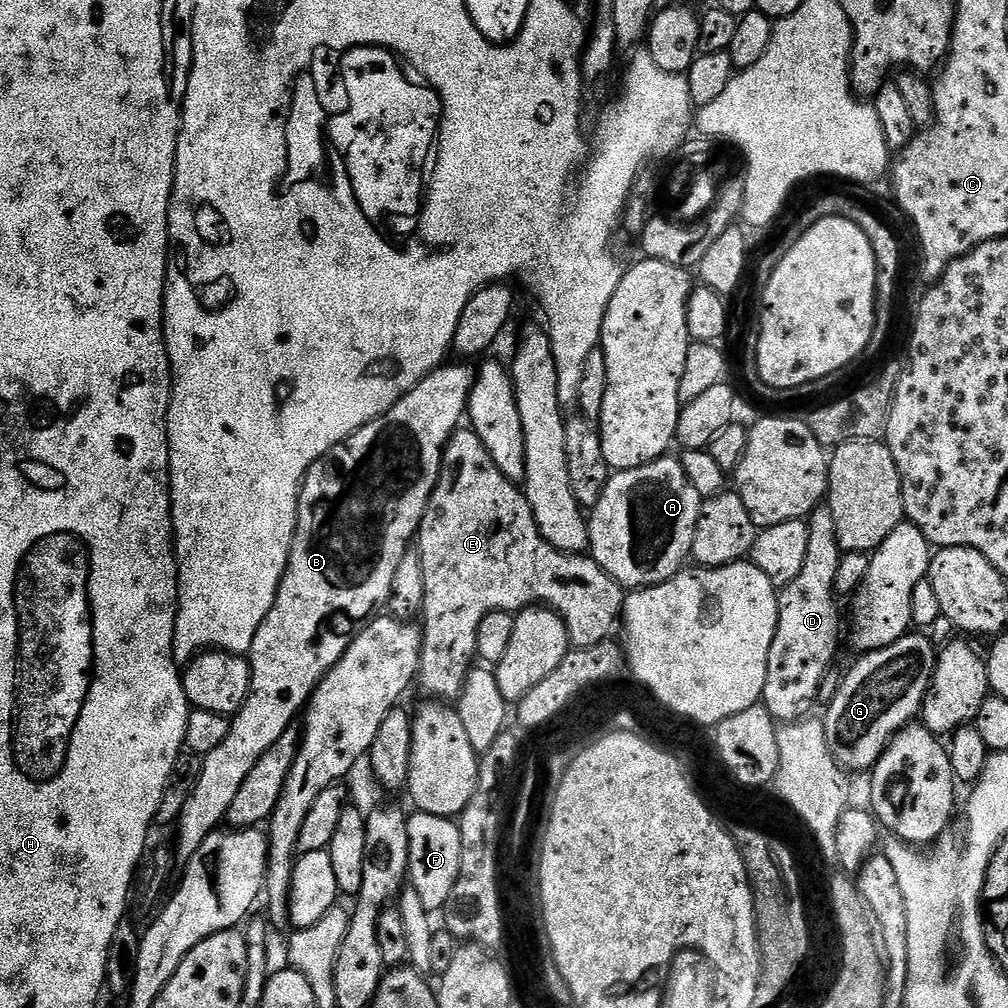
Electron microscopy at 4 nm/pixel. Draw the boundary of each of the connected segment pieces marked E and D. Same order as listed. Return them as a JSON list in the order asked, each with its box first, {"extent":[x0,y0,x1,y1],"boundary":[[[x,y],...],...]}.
[{"extent":[414,427,625,702],"boundary":[[[471,427],[453,432],[444,447],[438,482],[430,494],[414,544],[422,558],[422,578],[426,582],[422,613],[424,641],[418,673],[418,688],[420,684],[428,695],[425,697],[440,702],[459,701],[464,679],[477,659],[476,631],[482,618],[491,612],[519,614],[533,606],[550,608],[564,619],[573,649],[598,646],[621,623],[625,589],[591,555],[560,552],[542,536],[525,493],[494,466],[490,450],[482,446],[482,438]]]},{"extent":[762,506,842,722],"boundary":[[[821,506],[813,510],[806,523],[806,562],[802,562],[798,578],[779,589],[778,626],[774,630],[774,642],[770,642],[770,658],[766,666],[766,686],[762,703],[777,722],[796,722],[811,713],[808,711],[811,710],[812,703],[817,703],[822,682],[833,671],[832,663],[835,662],[836,651],[840,648],[840,608],[836,605],[836,579],[842,551],[835,534],[834,517],[827,506]]]}]

